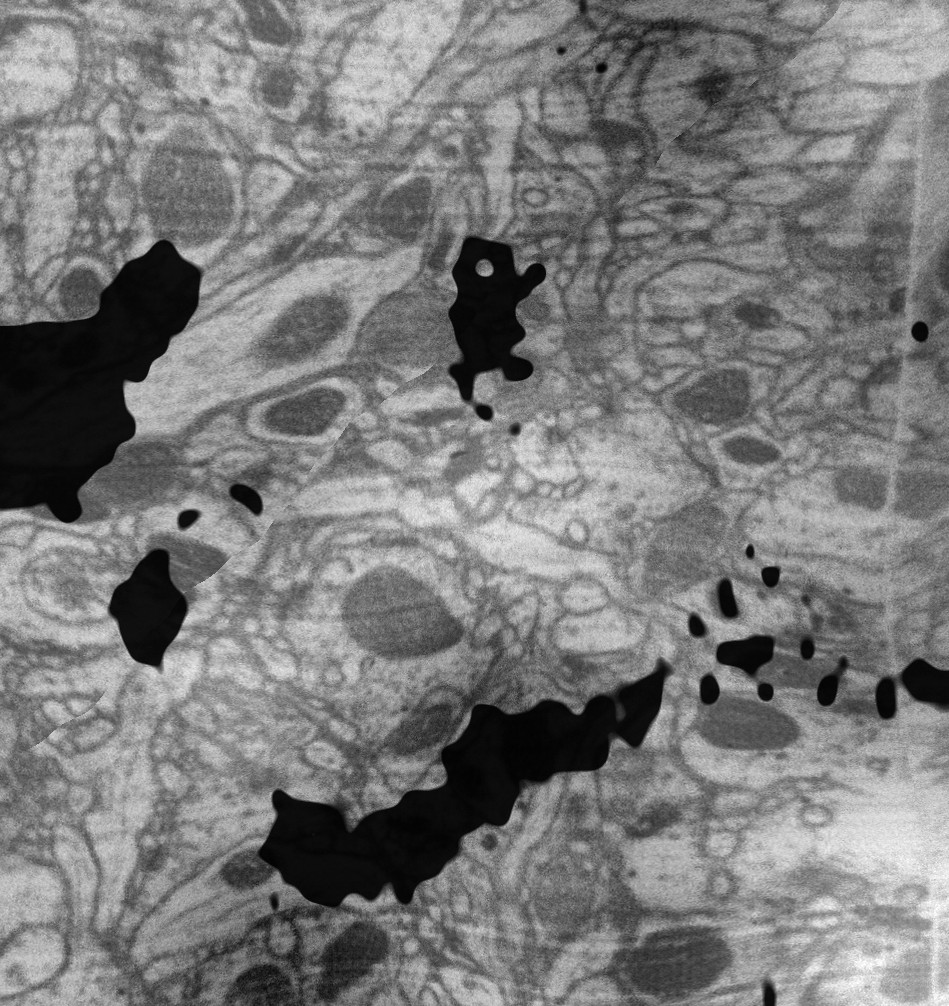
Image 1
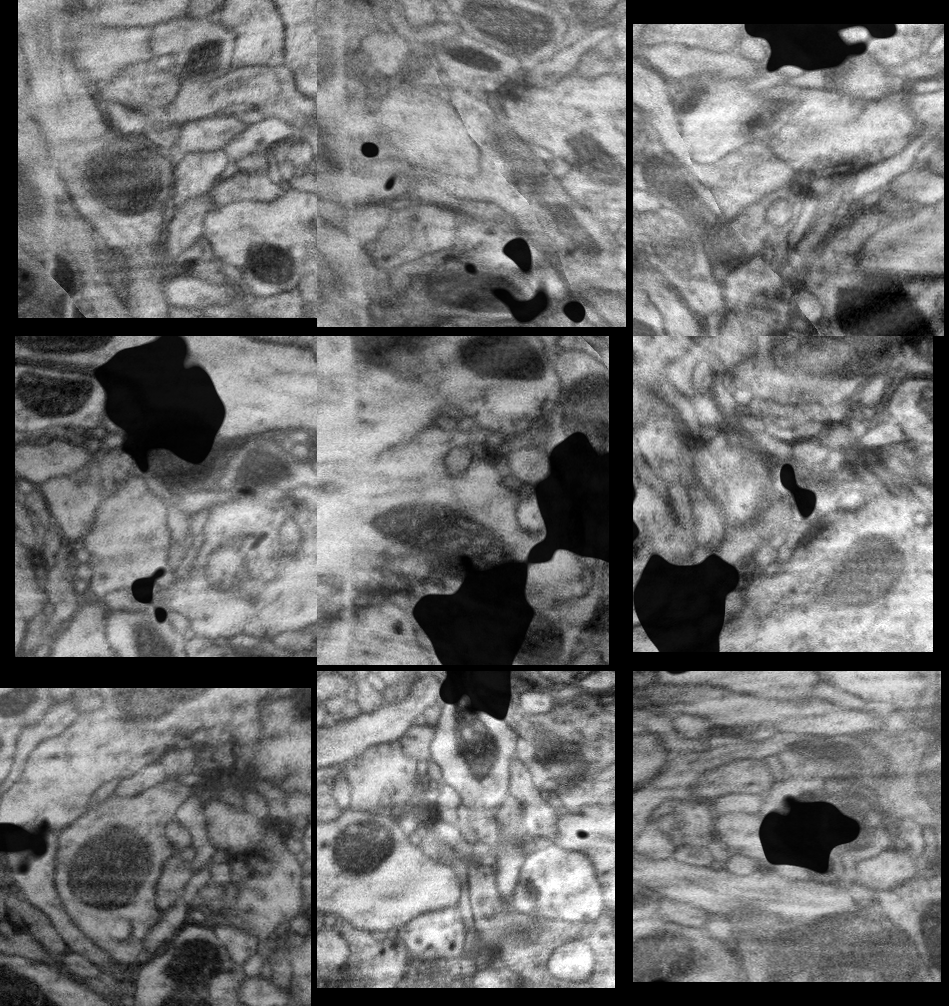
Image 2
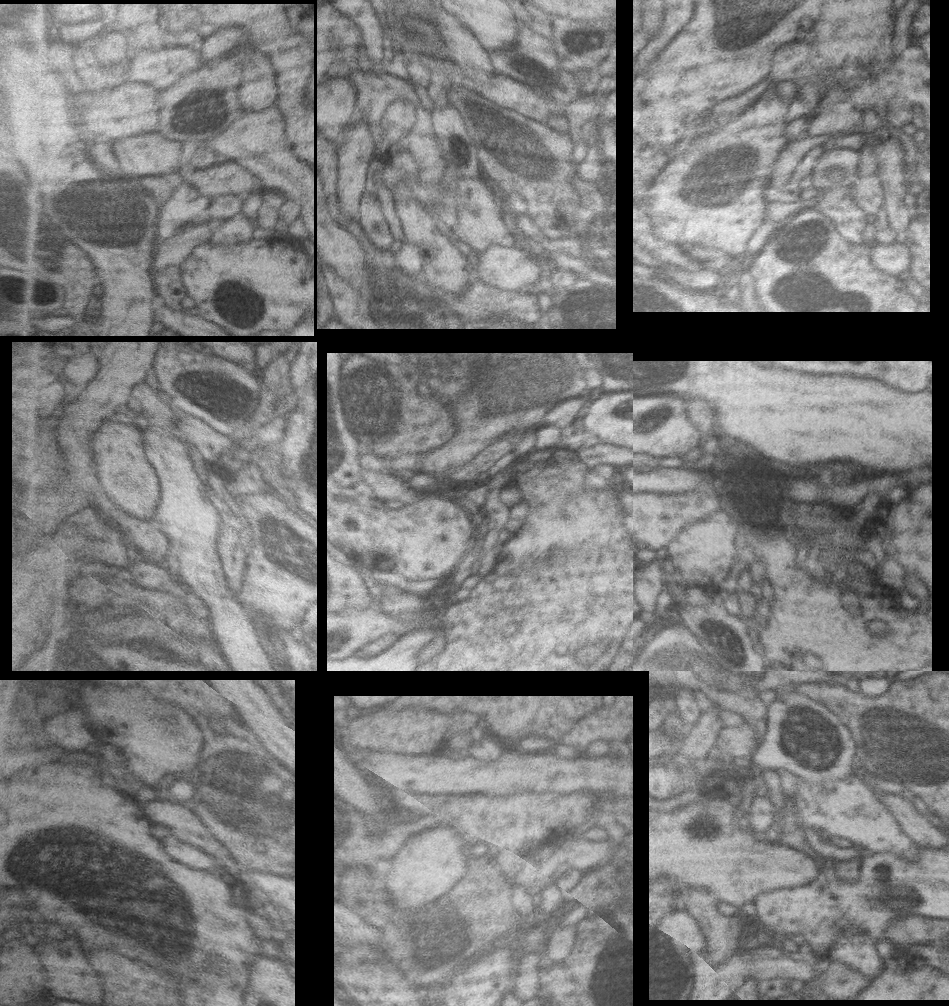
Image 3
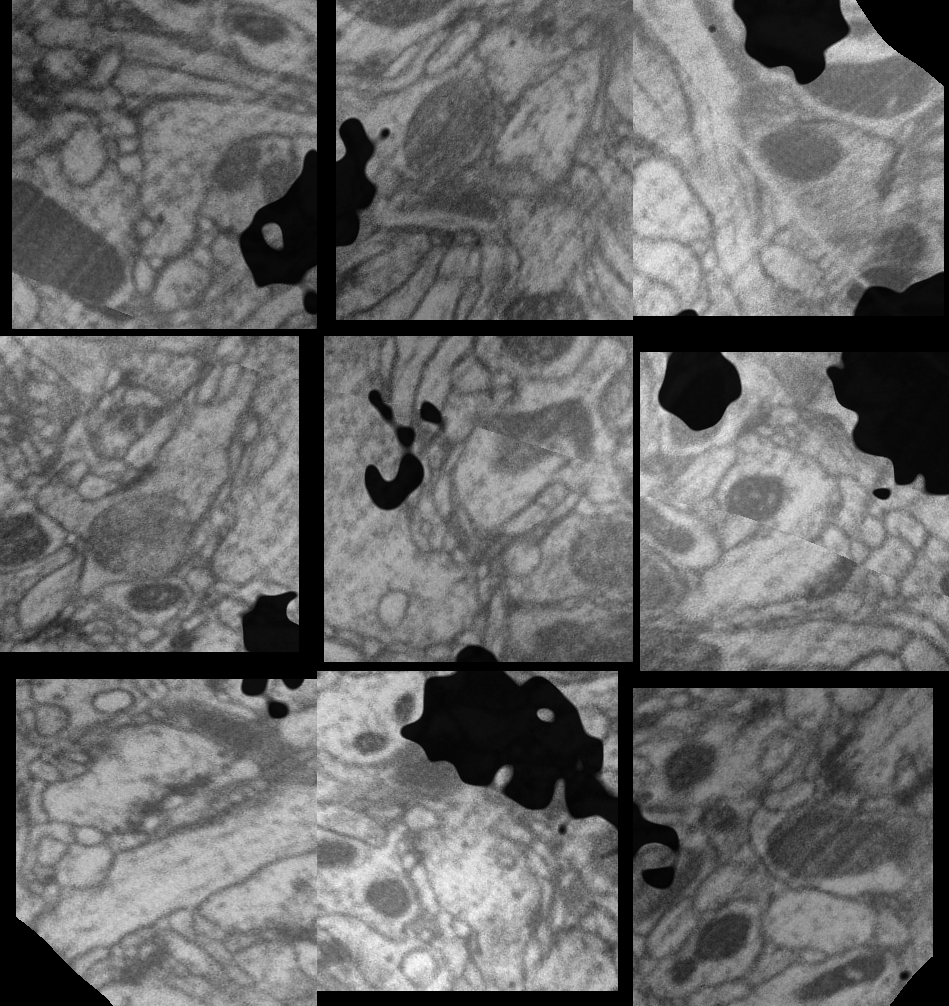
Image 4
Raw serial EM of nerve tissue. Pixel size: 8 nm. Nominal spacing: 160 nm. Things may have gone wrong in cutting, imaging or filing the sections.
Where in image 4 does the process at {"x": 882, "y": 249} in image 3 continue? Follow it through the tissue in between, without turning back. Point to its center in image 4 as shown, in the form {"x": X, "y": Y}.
{"x": 312, "y": 953}

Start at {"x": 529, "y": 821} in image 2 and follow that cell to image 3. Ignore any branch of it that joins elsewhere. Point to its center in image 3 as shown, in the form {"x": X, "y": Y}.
{"x": 926, "y": 834}

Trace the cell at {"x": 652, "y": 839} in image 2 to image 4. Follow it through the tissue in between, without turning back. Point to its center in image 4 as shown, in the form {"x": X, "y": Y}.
{"x": 804, "y": 703}

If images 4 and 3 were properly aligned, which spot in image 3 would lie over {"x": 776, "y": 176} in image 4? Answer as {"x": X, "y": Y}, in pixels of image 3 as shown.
{"x": 22, "y": 417}

